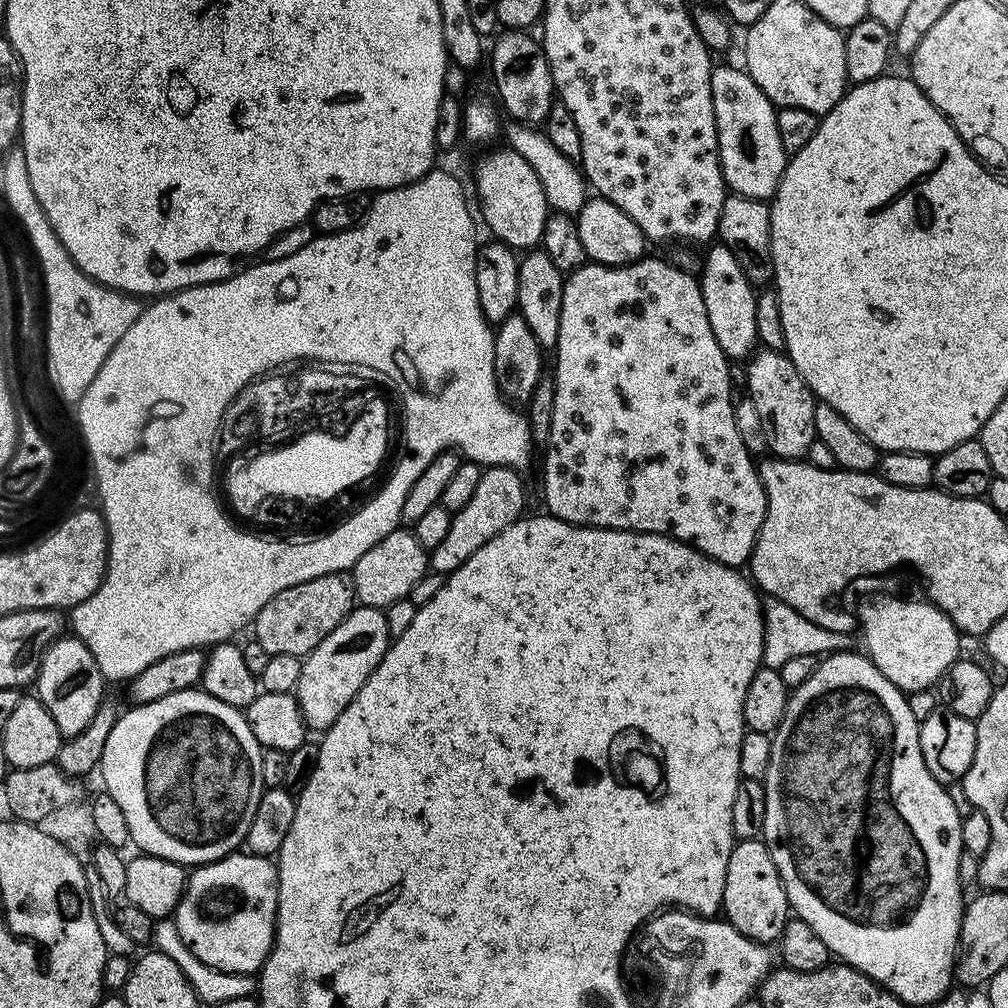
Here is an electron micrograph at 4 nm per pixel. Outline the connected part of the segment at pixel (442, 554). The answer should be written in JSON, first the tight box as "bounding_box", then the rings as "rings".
{"bounding_box":[430,468,524,574],"rings":[[[484,468],[482,479],[471,496],[470,502],[462,506],[462,510],[454,513],[450,522],[450,531],[446,538],[437,548],[431,549],[430,568],[433,572],[447,574],[458,570],[470,554],[475,554],[494,534],[502,534],[506,526],[510,526],[515,520],[521,519],[524,508],[524,480],[519,471],[515,468]]]}

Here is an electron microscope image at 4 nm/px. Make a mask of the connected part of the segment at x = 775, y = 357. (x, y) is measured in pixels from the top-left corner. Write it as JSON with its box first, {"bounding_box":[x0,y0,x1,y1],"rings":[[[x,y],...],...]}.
{"bounding_box":[747,350,818,460],"rings":[[[760,350],[747,364],[748,396],[752,399],[753,410],[756,411],[760,432],[772,451],[769,453],[782,460],[807,457],[810,446],[817,439],[814,426],[814,410],[818,403],[816,395],[810,390],[810,386],[806,386],[802,374],[798,374],[794,362],[784,352]]]}

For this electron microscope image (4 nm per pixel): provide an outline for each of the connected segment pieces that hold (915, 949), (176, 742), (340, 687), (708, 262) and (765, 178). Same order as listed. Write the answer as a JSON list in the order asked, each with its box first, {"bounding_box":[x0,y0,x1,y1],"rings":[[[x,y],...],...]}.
[{"bounding_box":[762,650,966,1006],"rings":[[[856,650],[838,651],[825,655],[823,659],[816,665],[816,669],[810,674],[810,678],[806,678],[806,682],[802,682],[802,686],[791,689],[788,701],[786,702],[786,710],[782,722],[771,733],[772,749],[770,750],[770,766],[766,766],[766,774],[762,781],[766,790],[766,822],[764,823],[764,831],[762,839],[764,844],[770,850],[770,858],[774,858],[774,866],[778,866],[778,874],[784,883],[784,889],[788,895],[788,903],[791,911],[795,913],[799,919],[806,922],[806,926],[810,926],[810,930],[814,930],[814,934],[818,934],[818,938],[822,938],[822,942],[826,942],[829,953],[837,961],[843,962],[850,968],[856,968],[862,974],[870,977],[875,984],[879,984],[888,992],[893,992],[899,998],[901,1005],[923,1004],[929,1006],[936,1000],[947,996],[954,984],[954,965],[956,962],[956,950],[960,942],[960,920],[964,916],[964,906],[966,896],[960,893],[960,880],[962,881],[962,873],[958,868],[958,858],[962,849],[962,830],[960,822],[962,819],[961,809],[956,809],[956,804],[952,801],[952,796],[947,787],[934,778],[934,774],[930,774],[930,770],[926,766],[926,762],[922,758],[922,746],[920,745],[920,721],[914,718],[914,714],[908,705],[908,697],[901,692],[898,686],[894,686],[894,682],[890,682],[890,678],[886,678],[886,674],[882,674],[882,670],[878,670],[878,666],[874,666],[874,662],[869,660],[867,655],[860,656]]]},{"bounding_box":[99,688,264,866],"rings":[[[187,688],[186,690],[182,690],[181,692],[176,692],[170,694],[168,697],[158,698],[157,701],[152,701],[149,704],[136,704],[135,706],[130,707],[132,709],[129,710],[128,713],[126,711],[123,714],[120,714],[117,718],[116,725],[113,730],[111,730],[109,734],[109,738],[106,739],[106,746],[104,753],[101,756],[101,760],[99,762],[99,766],[104,769],[105,774],[105,786],[106,791],[113,796],[115,802],[118,802],[119,809],[122,810],[123,817],[126,818],[126,825],[129,827],[129,834],[131,836],[131,843],[134,845],[137,844],[139,851],[141,853],[157,856],[158,858],[166,858],[170,862],[174,862],[175,864],[180,864],[183,866],[199,866],[202,864],[213,864],[215,860],[221,860],[223,856],[231,856],[233,852],[237,851],[247,841],[248,839],[248,831],[250,830],[250,822],[254,822],[254,810],[258,810],[258,798],[264,793],[264,783],[262,782],[262,758],[260,757],[260,753],[262,751],[260,744],[254,738],[254,734],[250,730],[250,726],[248,725],[247,715],[241,709],[235,708],[234,706],[230,706],[226,702],[222,702],[218,698],[214,698],[210,695],[209,692],[205,692],[203,690],[197,690],[196,688]]]},{"bounding_box":[294,607,390,730],"rings":[[[353,607],[341,624],[334,626],[313,652],[302,660],[302,674],[298,674],[294,693],[305,725],[309,729],[326,730],[350,706],[354,694],[370,678],[370,674],[382,662],[390,637],[386,618],[378,608]]]},{"bounding_box":[698,242,758,361],"rings":[[[716,242],[708,250],[704,256],[704,269],[698,272],[702,302],[706,302],[706,318],[710,322],[710,330],[714,330],[714,338],[718,338],[718,346],[722,346],[729,361],[743,361],[753,355],[758,344],[754,322],[757,293],[752,292],[753,281],[749,280],[727,245]]]},{"bounding_box":[710,71,786,201],"rings":[[[713,71],[710,78],[710,90],[714,102],[714,118],[718,130],[718,150],[720,151],[720,169],[725,185],[735,195],[751,200],[771,201],[784,174],[786,153],[782,138],[778,138],[778,122],[775,104],[751,78],[747,71]]]}]

